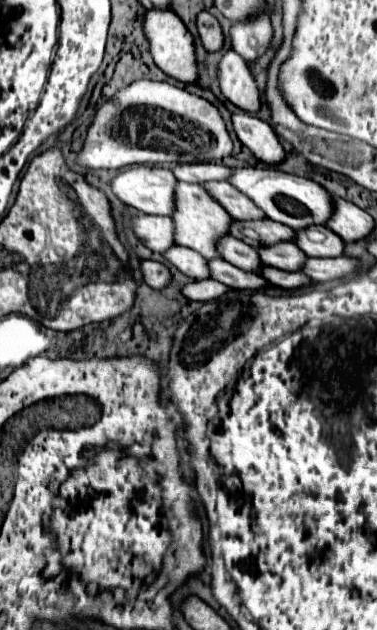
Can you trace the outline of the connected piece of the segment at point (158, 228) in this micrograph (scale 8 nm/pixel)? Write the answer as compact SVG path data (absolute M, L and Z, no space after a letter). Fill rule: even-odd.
M136 215L130 219L130 229L150 251L162 253L174 245L172 219L160 215Z

